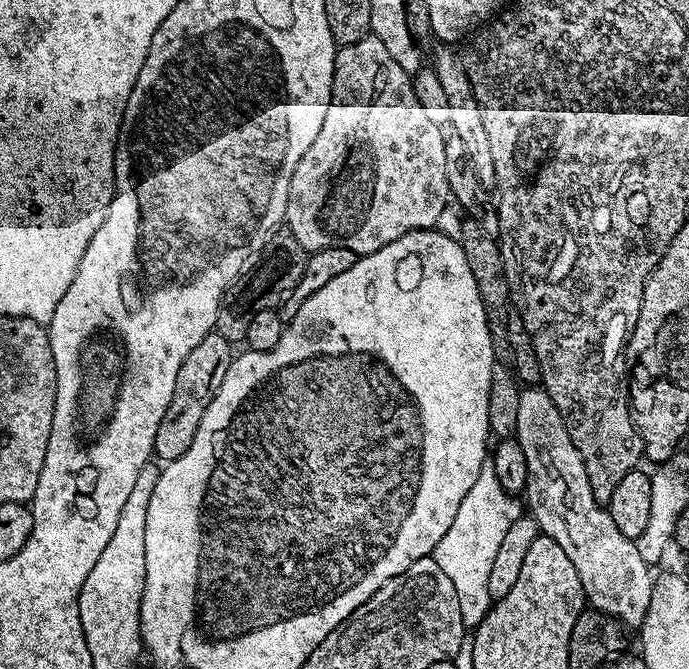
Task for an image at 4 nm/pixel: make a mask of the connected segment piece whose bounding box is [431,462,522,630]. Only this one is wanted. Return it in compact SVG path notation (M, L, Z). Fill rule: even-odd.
M491 462L484 463L482 470L478 470L474 486L470 486L466 498L462 498L462 506L458 506L458 514L454 514L454 522L450 522L450 530L442 534L442 542L438 542L431 555L438 566L442 566L446 578L454 582L454 594L458 594L458 610L465 629L476 629L492 609L494 602L488 590L490 566L498 554L498 546L506 530L510 530L521 515L521 501L502 490L494 475L494 466Z

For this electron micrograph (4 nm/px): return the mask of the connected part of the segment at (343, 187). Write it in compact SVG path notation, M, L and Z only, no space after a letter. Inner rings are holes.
M369 34L358 42L337 47L334 78L332 79L332 97L330 106L326 110L326 118L322 122L322 130L318 130L318 138L314 138L314 142L310 142L310 150L306 150L306 154L302 154L294 174L290 178L286 213L287 231L291 232L294 238L298 238L298 242L309 254L318 250L345 248L354 250L357 257L362 257L382 250L382 246L402 238L407 232L435 229L438 214L441 214L443 208L450 203L450 193L446 182L446 146L444 145L446 136L445 133L440 132L443 132L441 125L430 122L425 108L415 97L413 77L406 70L402 70L402 66L398 66L398 62L394 62L394 58L390 58L386 46L382 46L382 42L378 42L376 36Z

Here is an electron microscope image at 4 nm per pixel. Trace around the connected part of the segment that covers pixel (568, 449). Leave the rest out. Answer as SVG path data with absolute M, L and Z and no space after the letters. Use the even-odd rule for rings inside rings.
M528 386L521 391L515 439L526 454L526 508L541 533L566 550L566 558L578 570L587 603L595 611L616 617L625 629L639 629L646 618L646 606L650 606L653 569L638 554L636 541L614 526L607 507L594 498L582 454L570 442L562 414L543 387Z

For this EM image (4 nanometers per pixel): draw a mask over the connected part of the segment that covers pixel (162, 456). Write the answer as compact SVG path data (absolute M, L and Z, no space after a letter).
M215 330L208 332L206 338L202 338L202 342L198 342L198 346L190 350L190 354L186 354L186 362L182 362L182 370L178 370L178 378L174 382L174 394L170 398L170 406L162 422L158 422L158 434L154 438L152 447L157 461L177 460L182 458L182 454L186 454L186 450L190 450L190 442L194 442L194 434L198 434L198 426L202 426L202 414L206 414L206 406L210 406L214 394L218 394L218 386L222 386L222 378L226 378L226 370L230 370L233 359L234 345Z

